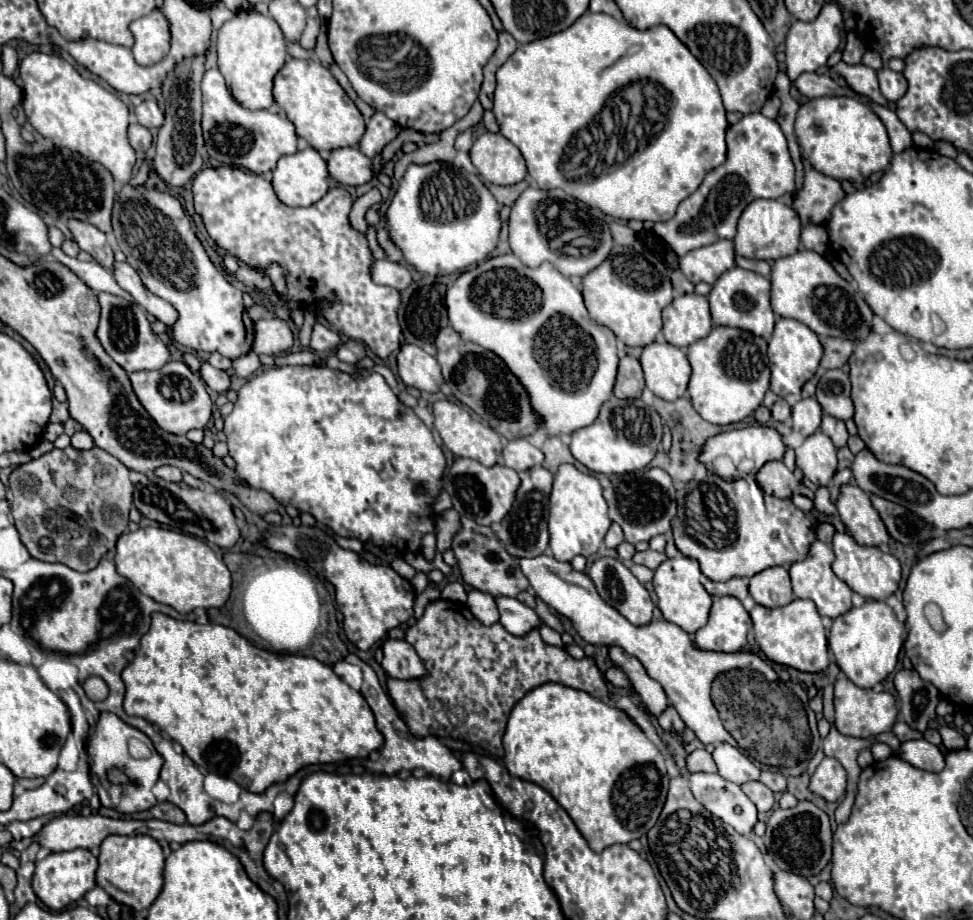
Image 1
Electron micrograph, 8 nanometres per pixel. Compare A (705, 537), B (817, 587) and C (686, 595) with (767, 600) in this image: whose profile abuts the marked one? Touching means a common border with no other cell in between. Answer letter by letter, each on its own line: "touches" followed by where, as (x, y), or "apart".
A: touches (768, 567)
B: touches (790, 582)
C: apart

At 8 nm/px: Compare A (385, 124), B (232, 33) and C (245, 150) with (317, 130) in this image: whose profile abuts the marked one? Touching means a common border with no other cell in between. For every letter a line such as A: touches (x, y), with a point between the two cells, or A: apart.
A: touches (362, 135)
B: touches (273, 81)
C: touches (291, 123)

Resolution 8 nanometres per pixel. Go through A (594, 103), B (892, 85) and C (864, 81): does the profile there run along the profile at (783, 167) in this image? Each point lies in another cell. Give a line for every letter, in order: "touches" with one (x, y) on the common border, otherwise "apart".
A: touches (703, 178)
B: apart
C: apart

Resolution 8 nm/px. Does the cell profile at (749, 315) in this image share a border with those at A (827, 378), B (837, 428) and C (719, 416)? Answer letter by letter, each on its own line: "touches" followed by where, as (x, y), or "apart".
A: apart
B: apart
C: touches (743, 329)

